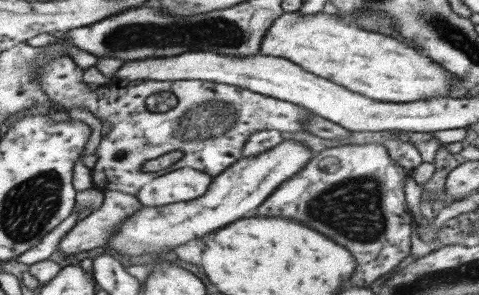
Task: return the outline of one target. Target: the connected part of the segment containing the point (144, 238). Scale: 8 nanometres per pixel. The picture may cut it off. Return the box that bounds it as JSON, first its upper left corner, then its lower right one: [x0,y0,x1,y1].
[103,140,314,255]

